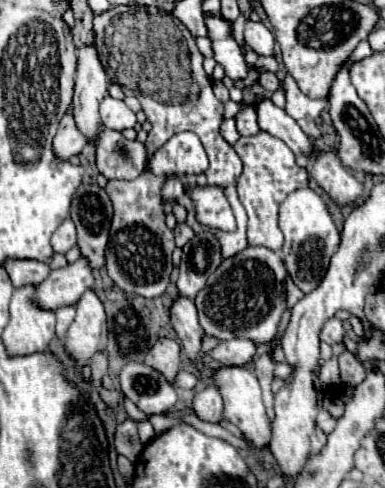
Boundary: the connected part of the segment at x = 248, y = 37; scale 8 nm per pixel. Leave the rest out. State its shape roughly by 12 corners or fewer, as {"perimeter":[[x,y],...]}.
{"perimeter":[[247,20],[245,42],[271,56],[275,38],[263,22]]}

